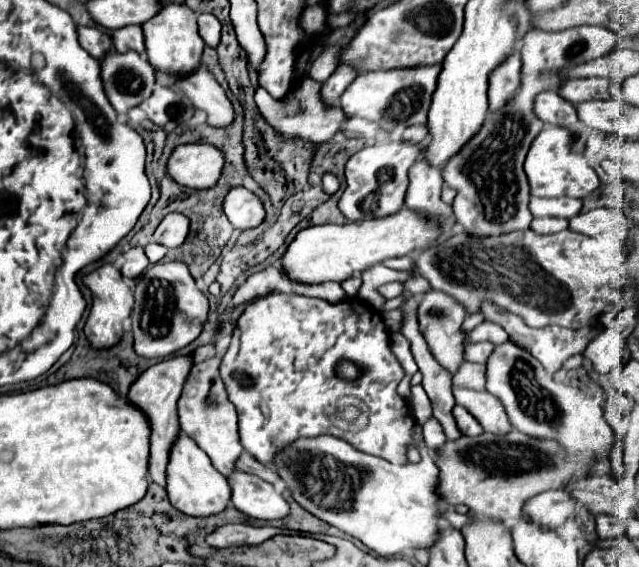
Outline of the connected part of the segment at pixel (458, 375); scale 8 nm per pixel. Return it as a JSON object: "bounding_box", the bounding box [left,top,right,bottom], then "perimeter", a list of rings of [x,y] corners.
{"bounding_box":[452,361,485,389],"perimeter":[[[465,361],[453,375],[452,383],[455,387],[458,386],[471,389],[485,389],[485,374],[485,364],[467,363],[467,361]]]}

